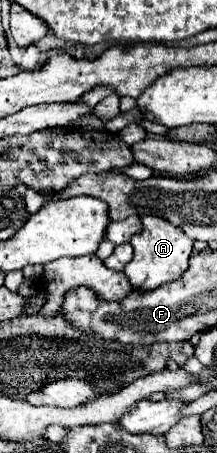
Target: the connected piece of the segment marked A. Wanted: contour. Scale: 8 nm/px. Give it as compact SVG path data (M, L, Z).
M142 216L140 220L142 220L142 232L130 240L134 248L134 258L126 264L124 274L128 276L132 288L152 290L166 282L178 280L182 272L186 272L188 258L194 248L194 240L190 240L190 236L186 236L182 230L178 230L178 226L174 226L172 222L166 222L164 218Z

